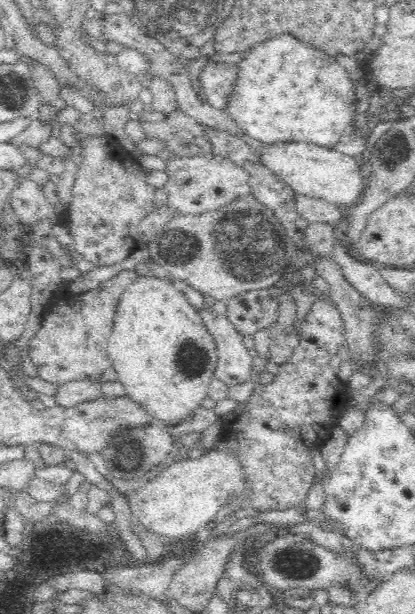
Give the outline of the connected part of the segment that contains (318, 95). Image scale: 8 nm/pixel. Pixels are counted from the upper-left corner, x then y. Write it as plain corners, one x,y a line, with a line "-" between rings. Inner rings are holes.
278,32
244,51
244,58
237,63
237,81
233,83
229,100
226,110
229,117
240,131
259,142
270,144
276,139
294,139
326,148
334,147
346,125
352,123
357,101
344,65
336,62
335,56
300,41
291,32

